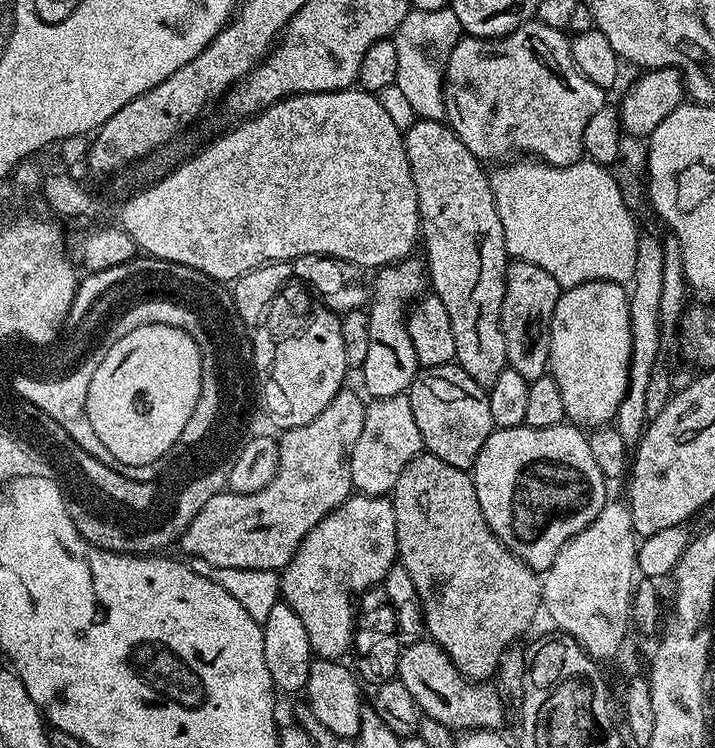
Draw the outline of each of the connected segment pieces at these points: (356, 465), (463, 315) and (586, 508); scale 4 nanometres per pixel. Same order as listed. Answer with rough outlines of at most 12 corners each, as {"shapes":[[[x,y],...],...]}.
{"shapes":[[[407,395],[373,399],[350,458],[353,489],[388,496],[424,451]],[[444,120],[404,145],[430,288],[478,386],[508,367],[510,257],[485,165]],[[577,425],[496,428],[470,475],[537,574],[609,485]]]}

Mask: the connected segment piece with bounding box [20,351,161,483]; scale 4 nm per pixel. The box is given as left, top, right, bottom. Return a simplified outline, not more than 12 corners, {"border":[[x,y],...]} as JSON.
{"border":[[89,351],[52,384],[20,380],[20,392],[52,412],[82,450],[120,475],[146,483],[161,460],[126,466],[102,446],[86,414]]}

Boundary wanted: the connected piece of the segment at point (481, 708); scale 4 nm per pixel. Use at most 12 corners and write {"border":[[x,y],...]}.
{"border":[[435,640],[401,651],[396,675],[425,716],[503,729],[505,697],[463,676]]}

